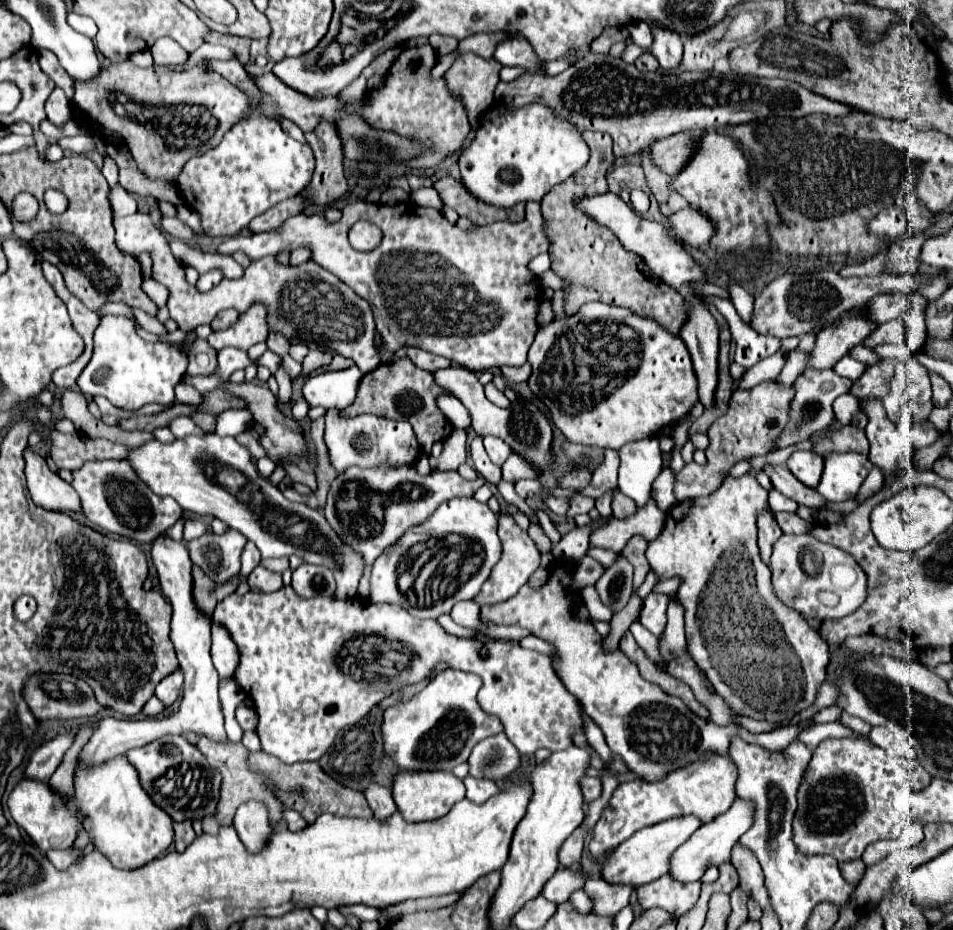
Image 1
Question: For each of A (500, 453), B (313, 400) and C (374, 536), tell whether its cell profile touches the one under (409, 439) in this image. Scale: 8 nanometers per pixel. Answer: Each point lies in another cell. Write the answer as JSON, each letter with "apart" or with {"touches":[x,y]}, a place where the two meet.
{"A":"apart","B":{"touches":[334,407]},"C":{"touches":[374,465]}}

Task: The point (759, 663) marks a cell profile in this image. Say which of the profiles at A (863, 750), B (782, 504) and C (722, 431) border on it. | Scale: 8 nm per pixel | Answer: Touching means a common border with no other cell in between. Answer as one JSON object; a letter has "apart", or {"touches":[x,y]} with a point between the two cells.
{"A":"apart","B":{"touches":[768,498]},"C":{"touches":[705,495]}}

